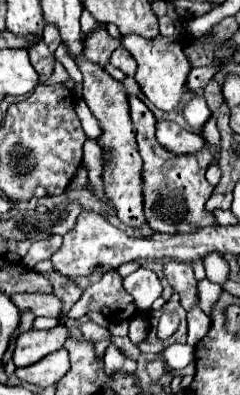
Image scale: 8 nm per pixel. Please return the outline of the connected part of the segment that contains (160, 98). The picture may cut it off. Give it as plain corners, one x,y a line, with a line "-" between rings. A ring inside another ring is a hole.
131,34
131,36
123,36
121,42
137,60
135,80
141,86
141,92
151,100
155,108
165,112
177,110
183,94
187,92
187,74
191,72
191,64
183,54
181,38
159,36
155,40
145,40
137,34

